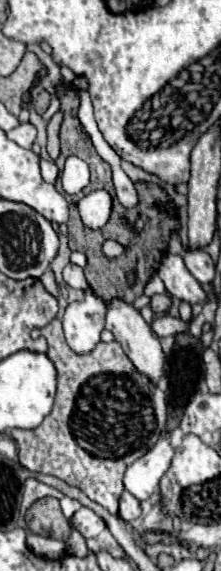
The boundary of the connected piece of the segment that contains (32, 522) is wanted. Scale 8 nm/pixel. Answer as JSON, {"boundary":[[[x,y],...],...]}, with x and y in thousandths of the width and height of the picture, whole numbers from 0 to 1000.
{"boundary":[[[199,870],[127,891],[118,919],[136,933],[163,933],[163,937],[253,940],[281,947],[317,940],[317,916],[281,902],[262,874],[235,874],[235,870]]]}

